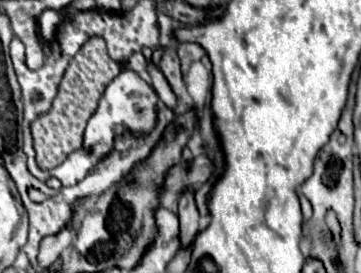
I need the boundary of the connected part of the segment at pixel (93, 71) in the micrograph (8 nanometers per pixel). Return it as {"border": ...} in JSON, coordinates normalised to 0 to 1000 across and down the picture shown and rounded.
{"border":[[[260,128],[222,172],[222,187],[205,201],[205,216],[194,223],[194,238],[172,282],[172,304],[166,304],[161,348],[144,377],[144,399],[133,414],[122,414],[116,429],[105,429],[83,458],[100,590],[105,590],[111,619],[161,612],[199,553],[211,553],[227,531],[233,465],[238,465],[249,421],[266,407],[266,385],[271,385],[294,311],[332,260],[338,260],[338,238],[305,216],[305,201],[294,187],[294,158],[283,136]]]}

